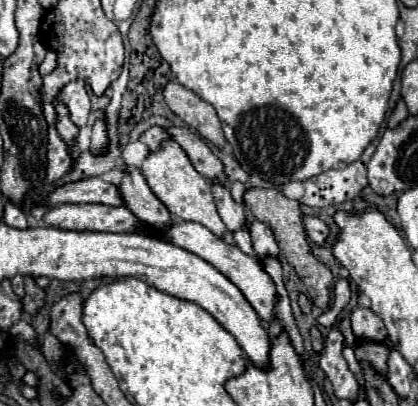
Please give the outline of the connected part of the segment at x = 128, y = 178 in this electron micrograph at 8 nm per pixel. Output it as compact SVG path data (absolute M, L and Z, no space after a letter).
M127 166L121 178L121 184L117 188L119 188L119 194L123 196L125 208L131 210L141 222L157 226L157 228L165 228L171 224L169 210L151 192L139 168Z

